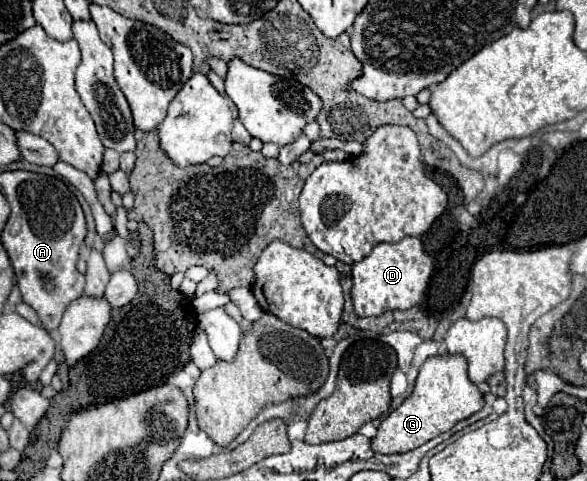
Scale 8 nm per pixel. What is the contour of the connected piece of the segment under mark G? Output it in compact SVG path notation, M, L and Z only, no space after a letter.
M444 353L428 357L420 367L412 395L382 419L378 435L372 439L372 449L376 453L412 451L436 435L452 429L458 421L474 415L482 407L484 397L476 383L472 383L468 377L468 361L464 355Z

